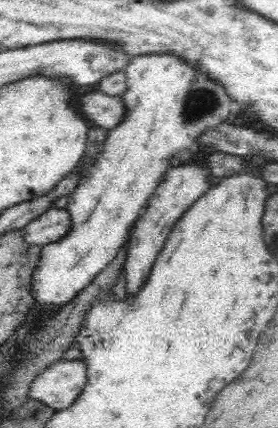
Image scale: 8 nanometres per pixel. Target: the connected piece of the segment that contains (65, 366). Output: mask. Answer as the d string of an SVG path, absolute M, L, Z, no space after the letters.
M81 360L57 361L33 379L28 398L54 410L67 409L82 393L85 371Z

